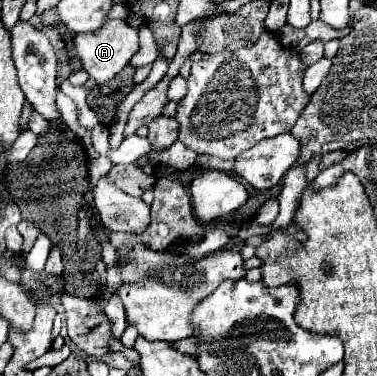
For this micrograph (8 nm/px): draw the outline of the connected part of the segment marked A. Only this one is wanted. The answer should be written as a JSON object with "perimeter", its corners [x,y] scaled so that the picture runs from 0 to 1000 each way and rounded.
{"perimeter":[[[289,51],[263,82],[210,88],[199,98],[199,146],[215,157],[220,184],[247,205],[257,221],[279,221],[305,205],[332,173],[342,173],[347,152],[369,136],[369,82],[347,72],[326,51]]]}

